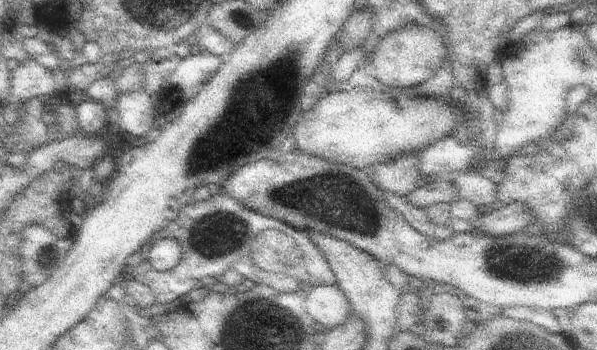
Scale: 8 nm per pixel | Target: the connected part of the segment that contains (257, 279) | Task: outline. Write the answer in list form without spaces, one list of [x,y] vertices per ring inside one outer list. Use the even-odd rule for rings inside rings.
[[[213,194],[211,198],[203,200],[203,202],[191,202],[191,204],[185,204],[177,218],[167,224],[161,232],[153,234],[149,238],[149,242],[145,242],[145,246],[141,246],[139,250],[139,256],[141,256],[141,262],[139,266],[135,266],[133,270],[129,270],[127,278],[133,278],[137,282],[141,282],[143,286],[147,286],[157,304],[171,304],[175,300],[179,300],[181,296],[193,292],[193,290],[199,290],[199,288],[207,288],[207,286],[215,286],[219,284],[221,276],[225,270],[235,270],[239,276],[243,276],[245,280],[251,280],[255,284],[261,284],[261,286],[267,286],[279,294],[293,294],[293,292],[299,292],[297,288],[301,288],[301,282],[291,278],[291,276],[283,276],[283,274],[269,274],[269,272],[263,272],[261,268],[257,268],[251,260],[251,246],[257,238],[257,234],[261,234],[263,230],[275,230],[275,232],[281,232],[285,236],[289,236],[297,250],[303,254],[303,266],[305,266],[305,272],[309,274],[309,282],[311,286],[327,286],[327,284],[337,284],[335,276],[331,274],[321,250],[311,242],[309,234],[305,234],[303,230],[297,230],[281,220],[275,220],[275,218],[267,218],[259,212],[253,212],[249,208],[245,208],[241,202],[237,202],[235,198],[231,198],[229,194]],[[165,238],[171,238],[179,244],[181,248],[181,260],[175,268],[167,270],[167,272],[157,272],[151,264],[149,264],[149,250],[155,242],[159,240],[165,240]]]

